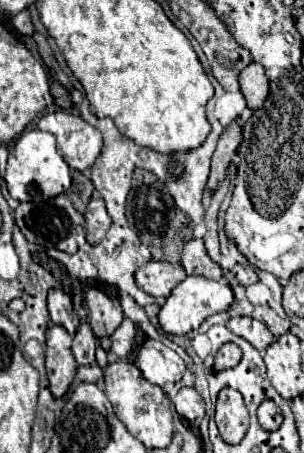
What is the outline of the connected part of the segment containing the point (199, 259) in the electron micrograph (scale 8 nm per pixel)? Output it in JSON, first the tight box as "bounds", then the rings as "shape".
{"bounds":[182,238,222,280],"shape":[[[192,238],[182,252],[182,268],[186,270],[186,274],[196,274],[196,276],[204,276],[204,278],[212,278],[212,280],[220,280],[222,278],[222,270],[218,264],[214,264],[208,258],[208,252],[204,248],[204,242],[200,238]]]}

